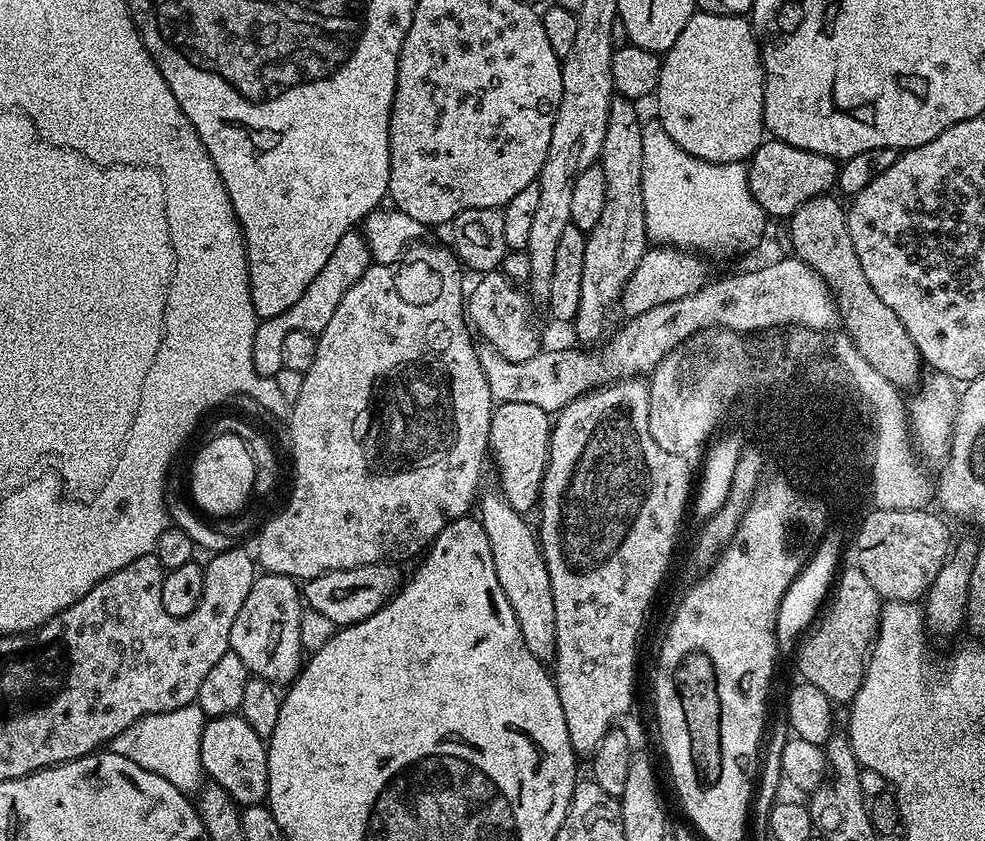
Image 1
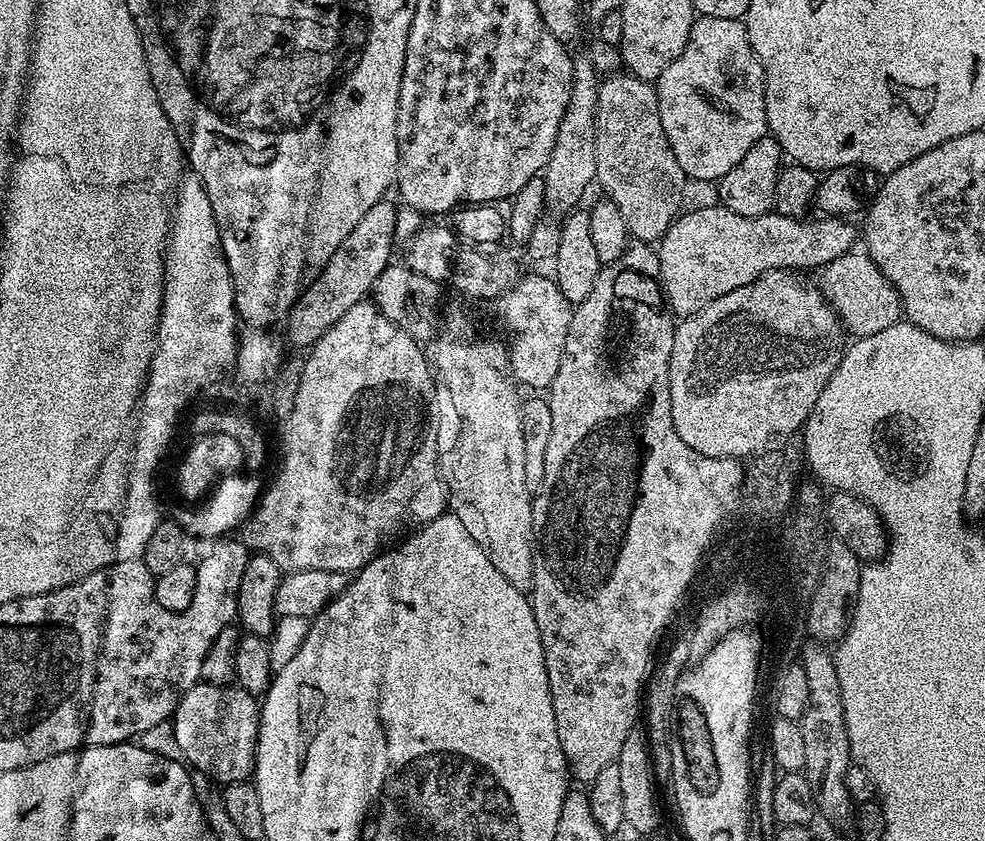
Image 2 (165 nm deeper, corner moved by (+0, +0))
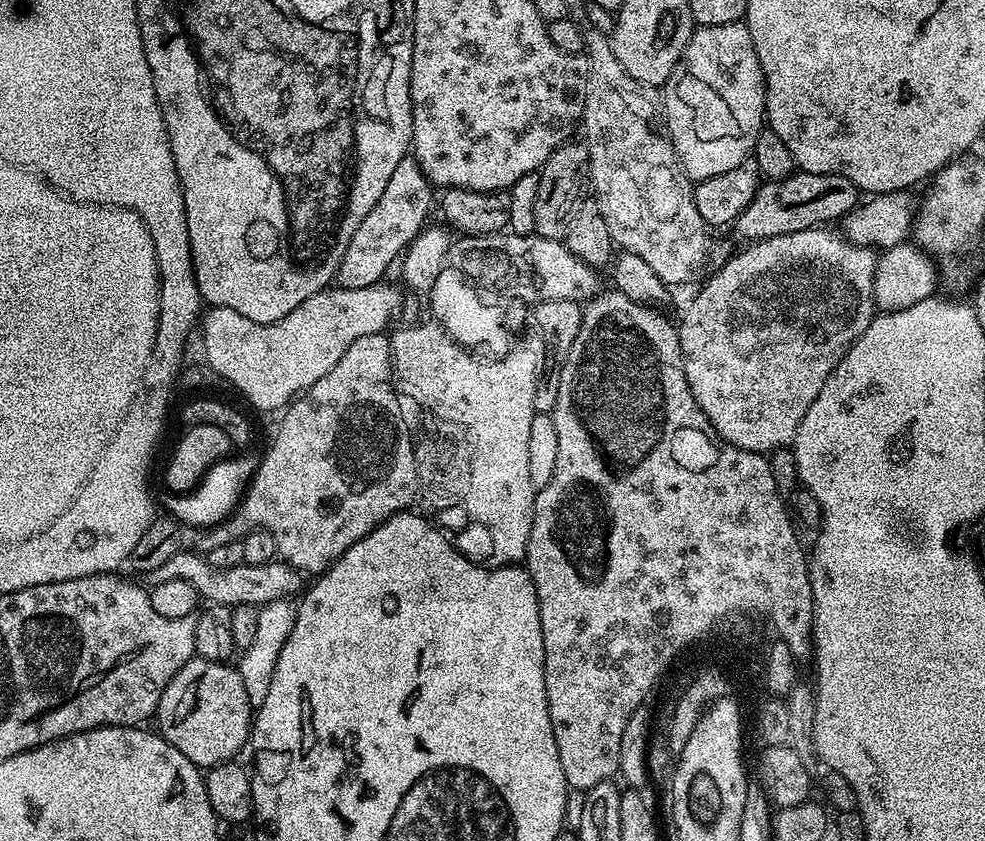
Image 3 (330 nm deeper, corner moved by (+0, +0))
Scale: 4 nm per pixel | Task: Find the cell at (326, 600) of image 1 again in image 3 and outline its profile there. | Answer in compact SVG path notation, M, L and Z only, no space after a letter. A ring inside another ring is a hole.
M196 550L176 552L174 558L169 558L163 566L158 566L158 570L149 572L146 576L149 585L170 582L170 578L182 578L182 582L190 582L190 586L194 586L194 590L200 595L201 601L209 605L222 604L231 609L239 605L258 608L271 601L294 598L304 588L304 585L302 586L303 575L296 568L289 567L281 560L268 564L242 563L234 568L215 568L214 565L209 564L207 555Z

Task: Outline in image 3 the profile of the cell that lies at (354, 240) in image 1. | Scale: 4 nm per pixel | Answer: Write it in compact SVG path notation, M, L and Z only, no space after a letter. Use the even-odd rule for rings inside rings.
M406 158L398 162L394 174L390 174L390 182L386 182L386 190L374 202L370 214L362 218L358 230L354 230L354 238L350 238L350 246L346 246L346 254L342 254L342 262L336 271L335 283L342 288L358 288L374 286L385 279L388 267L403 257L407 247L424 231L429 223L428 211L433 211L433 185L424 176L420 164L414 158Z

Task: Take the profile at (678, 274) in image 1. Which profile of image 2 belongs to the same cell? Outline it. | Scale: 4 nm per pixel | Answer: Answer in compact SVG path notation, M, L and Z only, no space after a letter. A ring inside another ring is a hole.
M719 202L693 212L681 211L658 241L658 279L667 307L683 318L710 306L714 298L754 282L762 274L779 268L816 270L857 247L858 228L851 219L839 216L808 219L783 216L775 210L761 216L743 216Z

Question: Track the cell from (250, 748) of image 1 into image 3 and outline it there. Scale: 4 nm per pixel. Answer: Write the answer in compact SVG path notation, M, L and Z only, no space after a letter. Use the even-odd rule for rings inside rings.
M193 658L186 662L186 666L182 666L182 670L178 670L178 674L174 674L162 694L158 709L158 731L170 742L170 746L186 754L186 758L190 758L190 762L194 762L197 768L207 770L239 757L236 755L249 743L253 719L254 709L250 706L250 698L246 698L246 686L242 686L239 671L231 663L218 664Z

